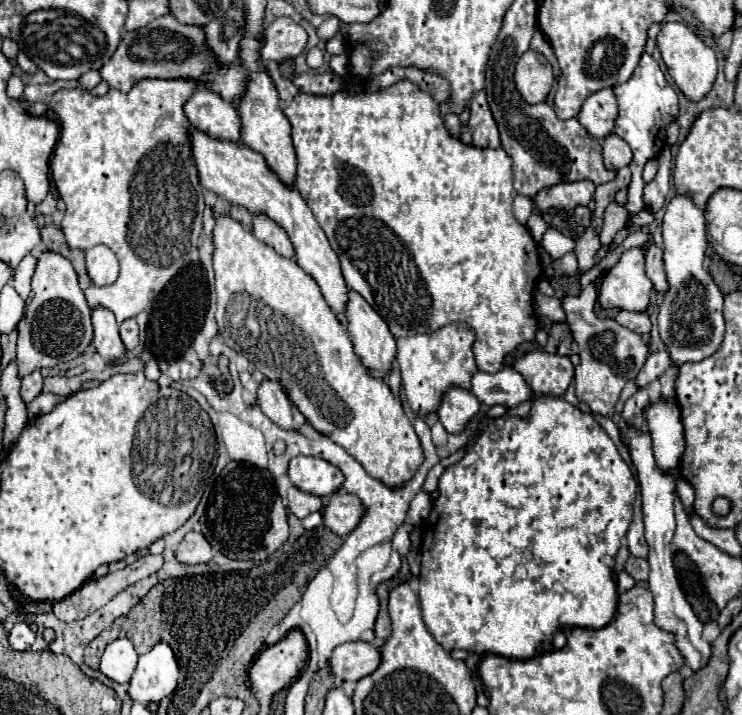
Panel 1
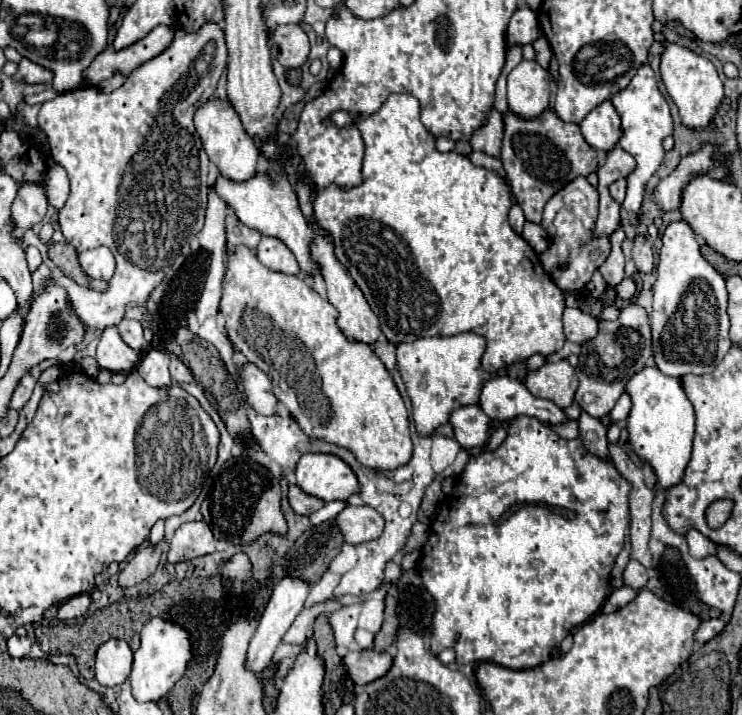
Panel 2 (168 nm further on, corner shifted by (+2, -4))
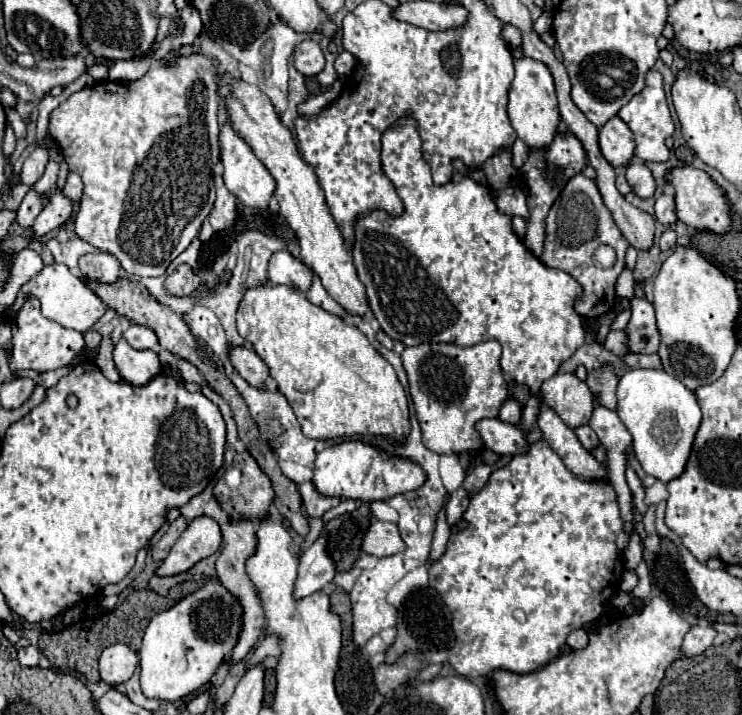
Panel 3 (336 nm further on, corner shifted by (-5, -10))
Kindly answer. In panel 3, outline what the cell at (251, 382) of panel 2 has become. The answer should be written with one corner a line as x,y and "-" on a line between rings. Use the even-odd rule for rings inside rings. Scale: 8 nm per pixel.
231,346
229,348
229,360
235,366
235,370
253,386
263,386
269,378
269,370
265,362
245,346

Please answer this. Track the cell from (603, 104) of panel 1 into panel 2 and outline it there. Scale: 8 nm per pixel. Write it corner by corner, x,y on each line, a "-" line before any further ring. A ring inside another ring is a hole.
610,100
602,102
600,106
596,106
582,122
580,122
580,130
584,140
602,152
612,150
618,144
618,138
622,136
622,128
620,128
620,116
616,112
616,108
612,106

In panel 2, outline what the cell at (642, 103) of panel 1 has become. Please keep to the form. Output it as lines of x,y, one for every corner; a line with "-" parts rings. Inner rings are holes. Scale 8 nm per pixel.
642,64
636,70
636,76
632,78
632,82
624,90
620,90
618,94
612,96
612,104
622,118
622,138
620,138
618,144
628,154
632,154
634,160
636,160
634,172
626,178
628,190
626,190
626,198
622,202
622,208
630,214
636,214
640,210
640,204
642,204
644,186
650,180
650,176
658,170
658,166
664,158
662,140
674,132
674,120
672,120
672,114
670,114
670,106
668,106
666,98
660,94
654,72
648,64

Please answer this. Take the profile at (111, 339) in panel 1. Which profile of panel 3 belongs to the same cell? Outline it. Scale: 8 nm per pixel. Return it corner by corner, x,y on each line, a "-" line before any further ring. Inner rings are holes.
121,338
113,350
113,360
117,364
119,374
133,386
147,384
153,376
161,374
163,364
153,350
135,350

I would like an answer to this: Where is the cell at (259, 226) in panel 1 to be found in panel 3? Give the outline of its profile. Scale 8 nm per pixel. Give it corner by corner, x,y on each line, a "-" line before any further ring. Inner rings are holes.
287,250
275,252
269,260
269,282
273,286
283,284
289,288
297,288
299,292
307,292
311,278
313,278
311,268
305,266

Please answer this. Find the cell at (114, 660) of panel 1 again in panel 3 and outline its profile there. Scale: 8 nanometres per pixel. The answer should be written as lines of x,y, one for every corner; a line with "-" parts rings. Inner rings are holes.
113,644
105,648
99,658
99,674
107,684
117,686
131,678
137,662
137,654
131,652
127,644

